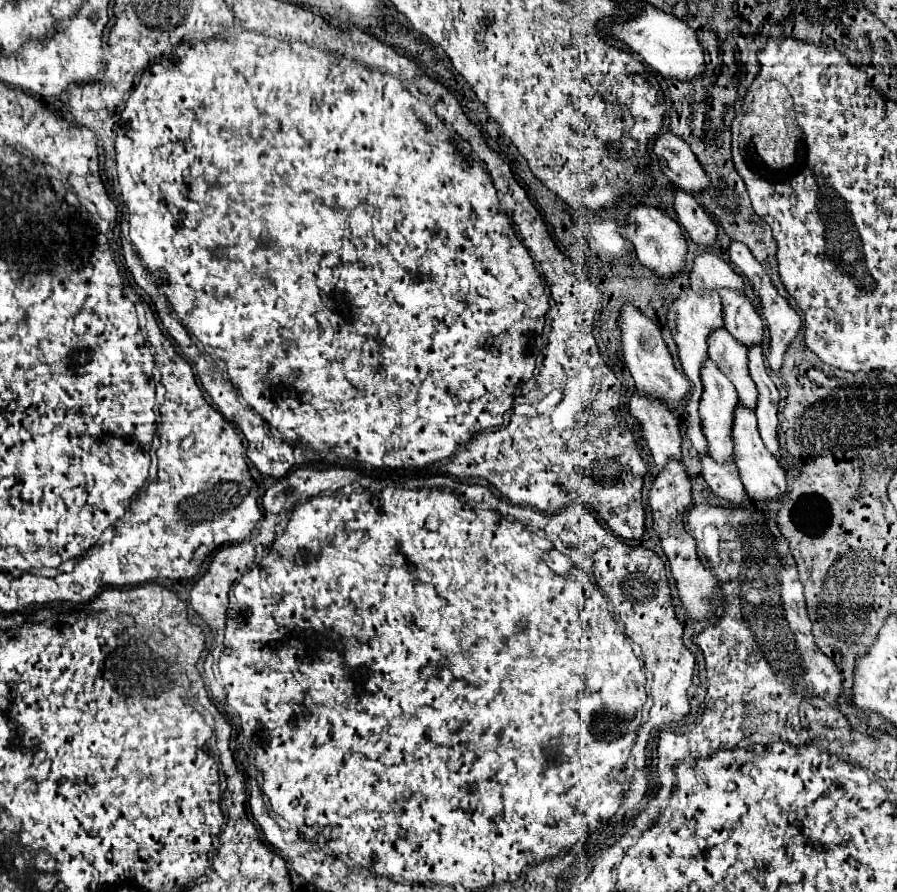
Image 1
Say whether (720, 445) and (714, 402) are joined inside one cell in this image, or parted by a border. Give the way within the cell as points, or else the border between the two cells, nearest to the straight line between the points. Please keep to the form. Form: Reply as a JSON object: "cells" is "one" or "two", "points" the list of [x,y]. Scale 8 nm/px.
{"cells":"one","points":[[721,423]]}

